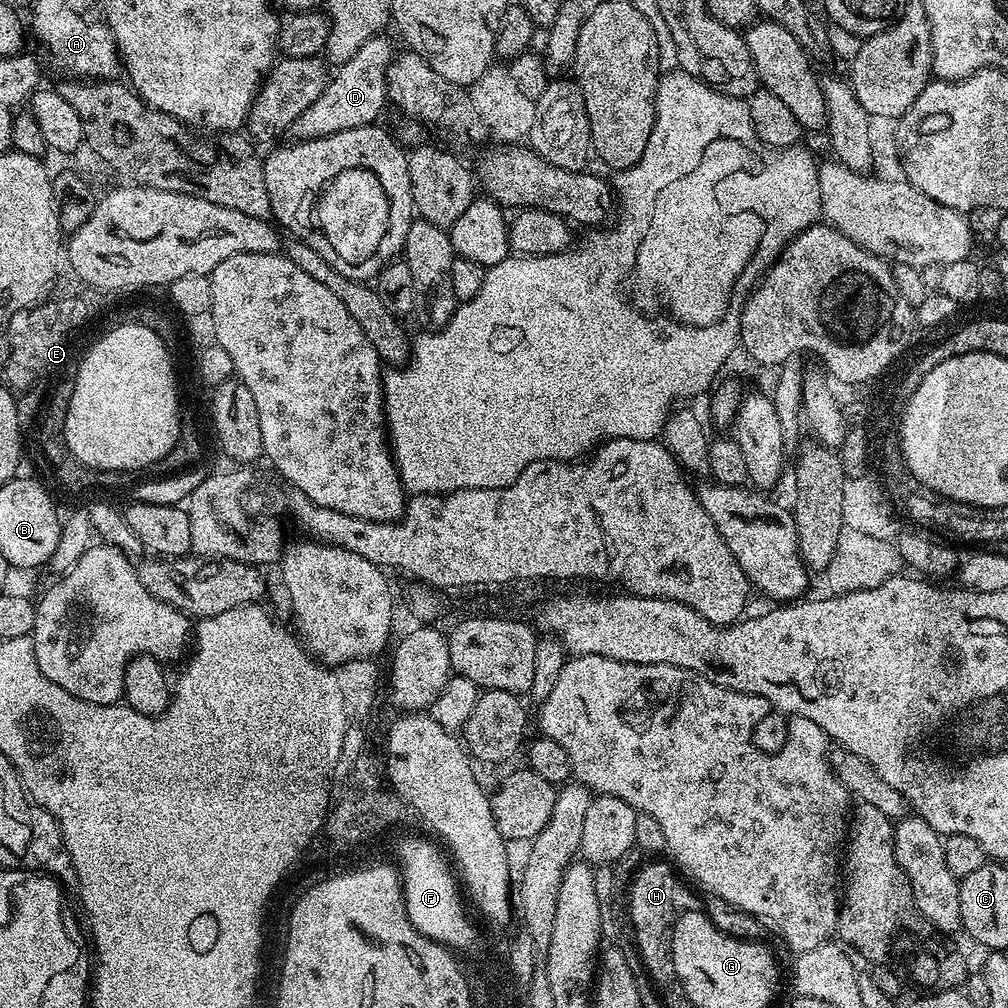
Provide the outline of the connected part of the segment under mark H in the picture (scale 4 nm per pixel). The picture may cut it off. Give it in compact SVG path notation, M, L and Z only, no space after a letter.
M645 863L630 881L632 893L628 896L628 912L632 915L632 932L636 935L636 948L640 951L641 962L644 963L641 964L643 971L647 972L657 985L668 984L676 980L672 957L672 931L680 913L693 907L692 896L688 893L689 885L681 879L671 863L647 864Z

